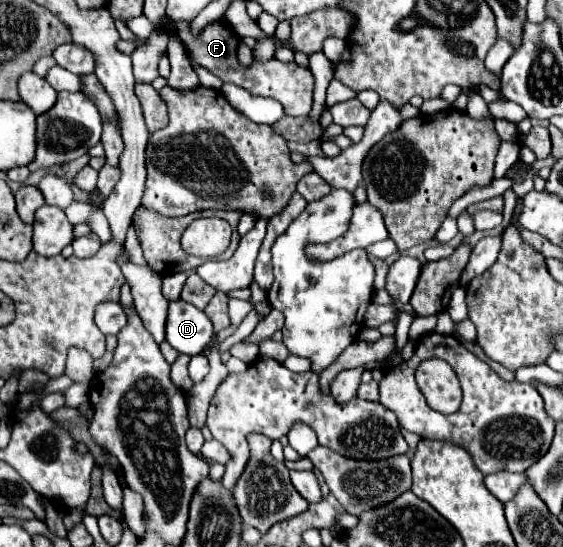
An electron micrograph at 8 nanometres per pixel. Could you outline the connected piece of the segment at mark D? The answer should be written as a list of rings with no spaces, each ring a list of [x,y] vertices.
[[[183,299],[169,303],[165,339],[171,343],[171,347],[175,347],[179,353],[199,355],[203,353],[211,337],[211,321],[201,309],[185,303]]]

